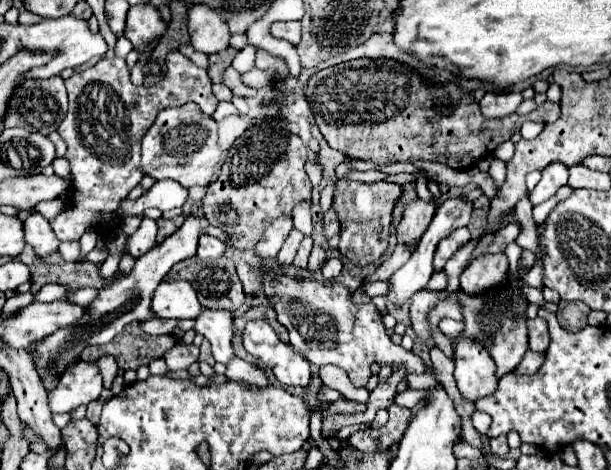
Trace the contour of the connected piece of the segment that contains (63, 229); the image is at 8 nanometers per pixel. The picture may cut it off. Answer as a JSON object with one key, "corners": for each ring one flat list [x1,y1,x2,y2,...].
{"corners":[[178,50,166,56,166,72,162,80,152,86,134,86,124,58,104,58,88,70,74,72,64,82,68,90,68,114,58,126,58,134,68,146,66,160,74,174,74,190,70,194,72,212,70,216,50,220,62,242,78,240,86,228,104,234,104,226,94,220,94,214,102,214,102,218,114,216,118,204,140,184,144,176,140,168,140,140,160,110,196,102,204,114,212,114,218,104,208,72,194,66]]}

